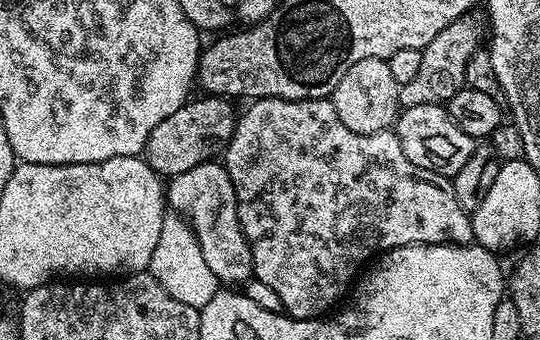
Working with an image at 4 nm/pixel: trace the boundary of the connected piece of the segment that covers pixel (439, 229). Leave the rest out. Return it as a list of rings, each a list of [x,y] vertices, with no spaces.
[[[260,97],[252,100],[248,105],[251,106],[244,113],[242,110],[238,114],[235,130],[225,150],[225,164],[227,174],[237,195],[239,222],[243,228],[245,239],[251,244],[254,280],[266,283],[270,289],[277,291],[277,299],[281,299],[283,312],[288,317],[319,319],[328,311],[334,310],[340,304],[338,301],[342,297],[344,300],[345,294],[352,288],[360,270],[372,258],[386,253],[388,249],[396,249],[402,245],[472,244],[473,227],[471,226],[471,219],[469,214],[461,207],[461,203],[457,203],[457,195],[451,186],[452,178],[442,177],[440,173],[434,173],[433,171],[425,171],[421,167],[417,167],[417,163],[409,163],[405,151],[401,151],[399,136],[393,131],[374,133],[373,135],[361,135],[357,131],[349,131],[349,127],[345,127],[345,123],[341,123],[341,119],[337,119],[337,111],[329,99],[290,101],[280,97]]]

